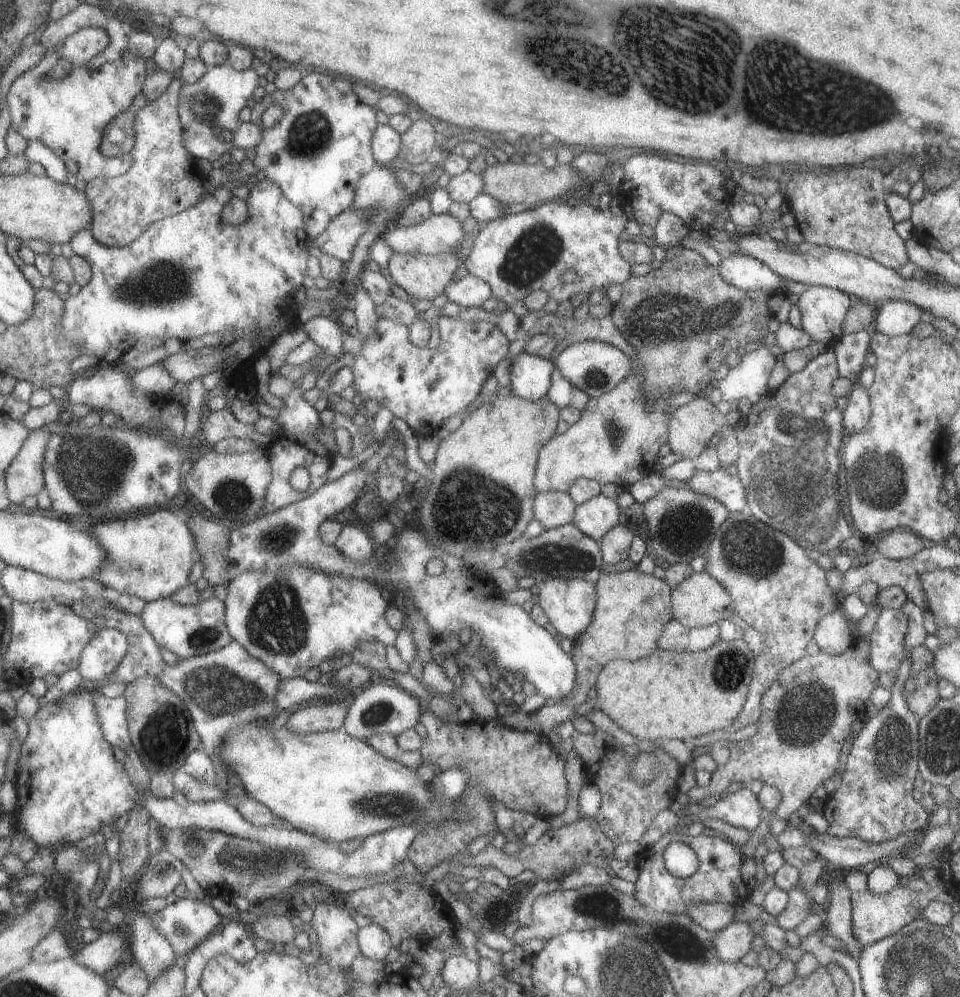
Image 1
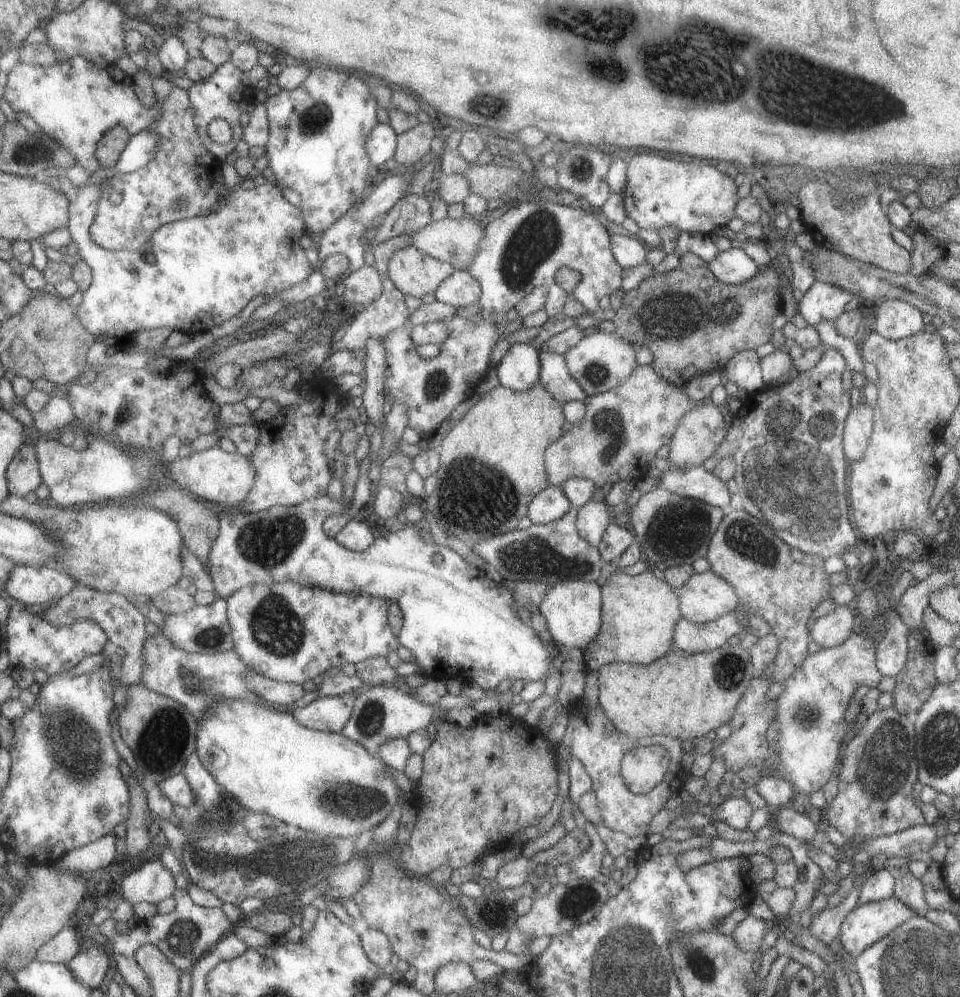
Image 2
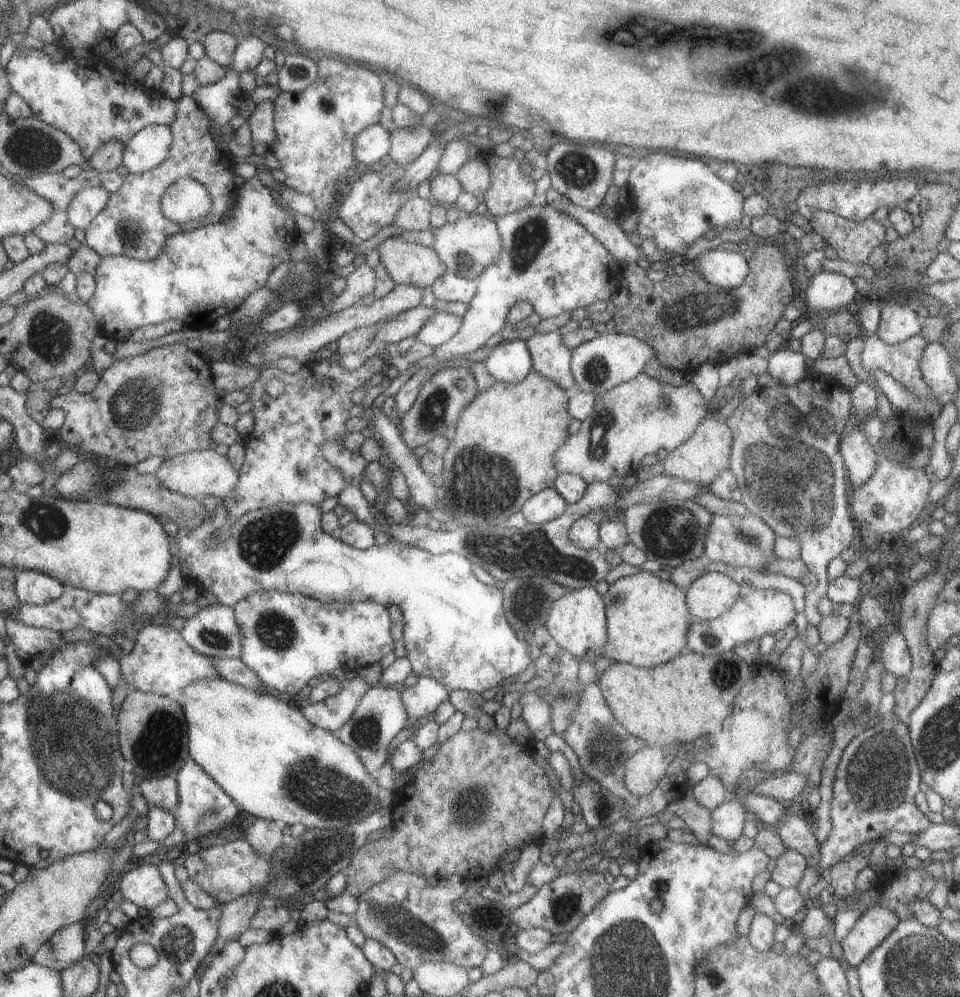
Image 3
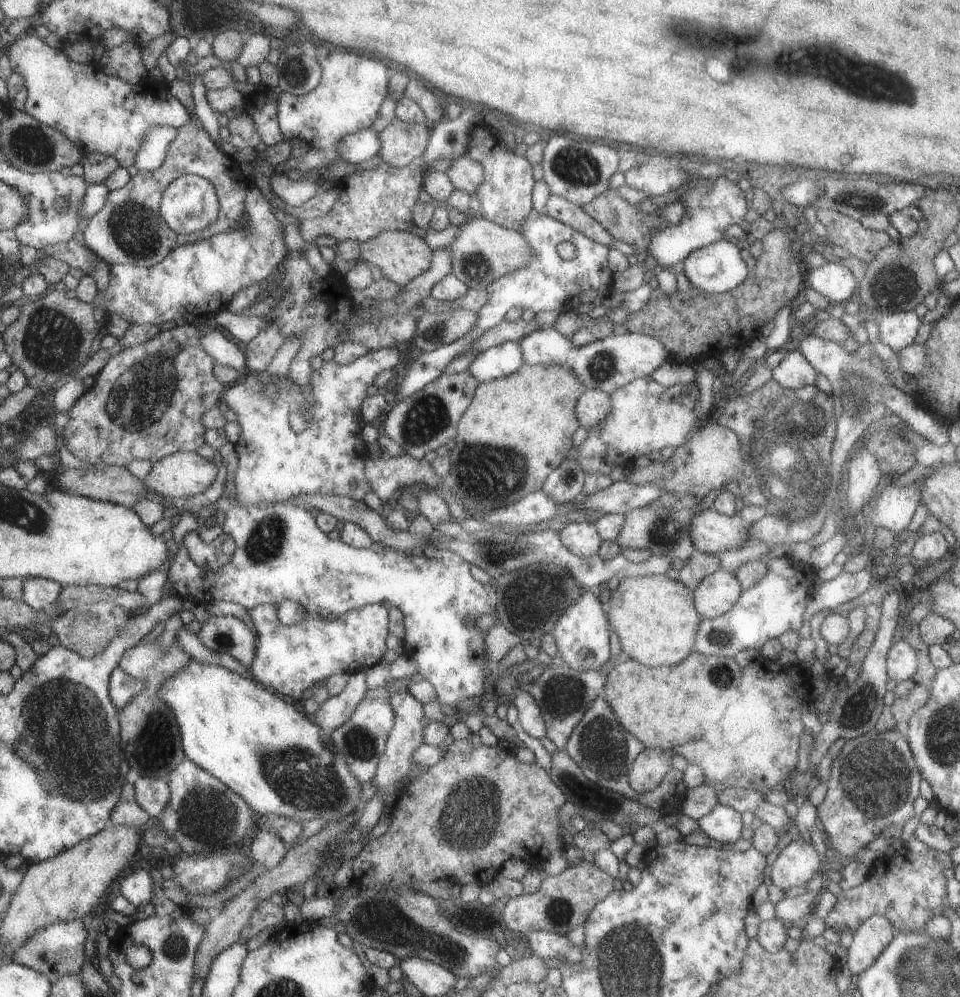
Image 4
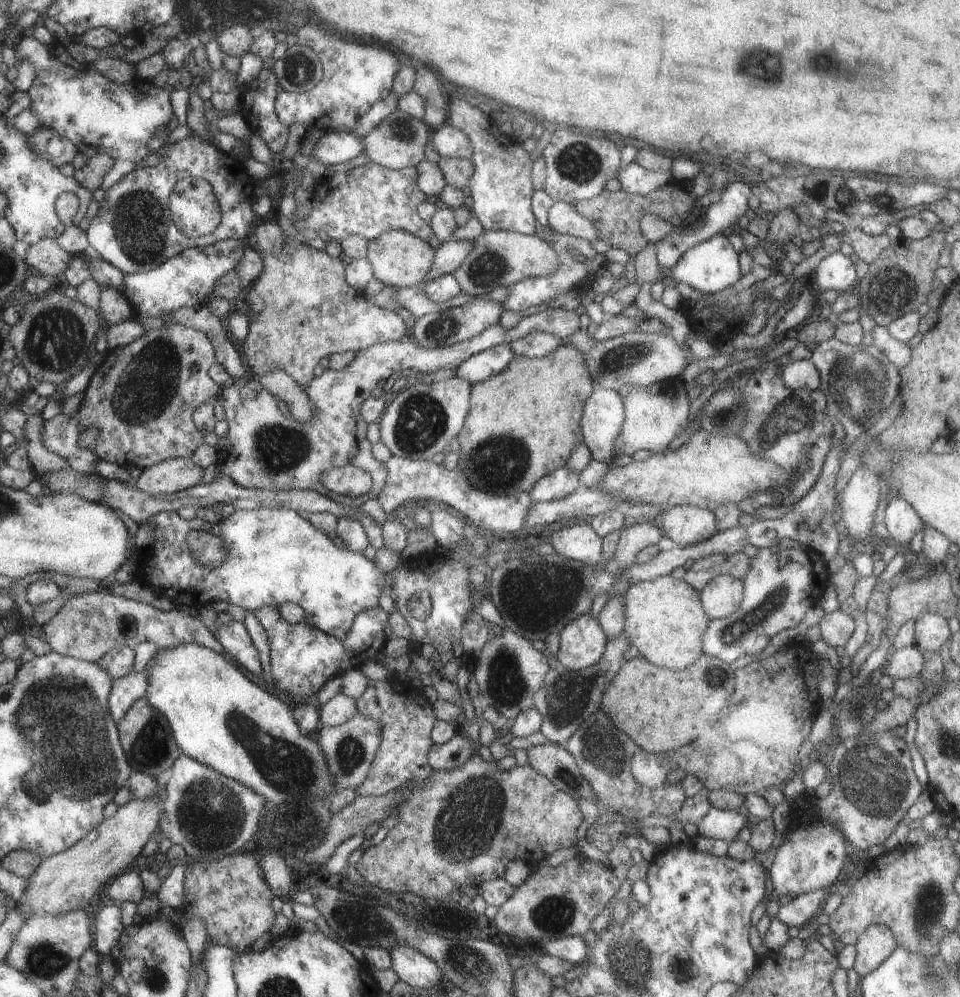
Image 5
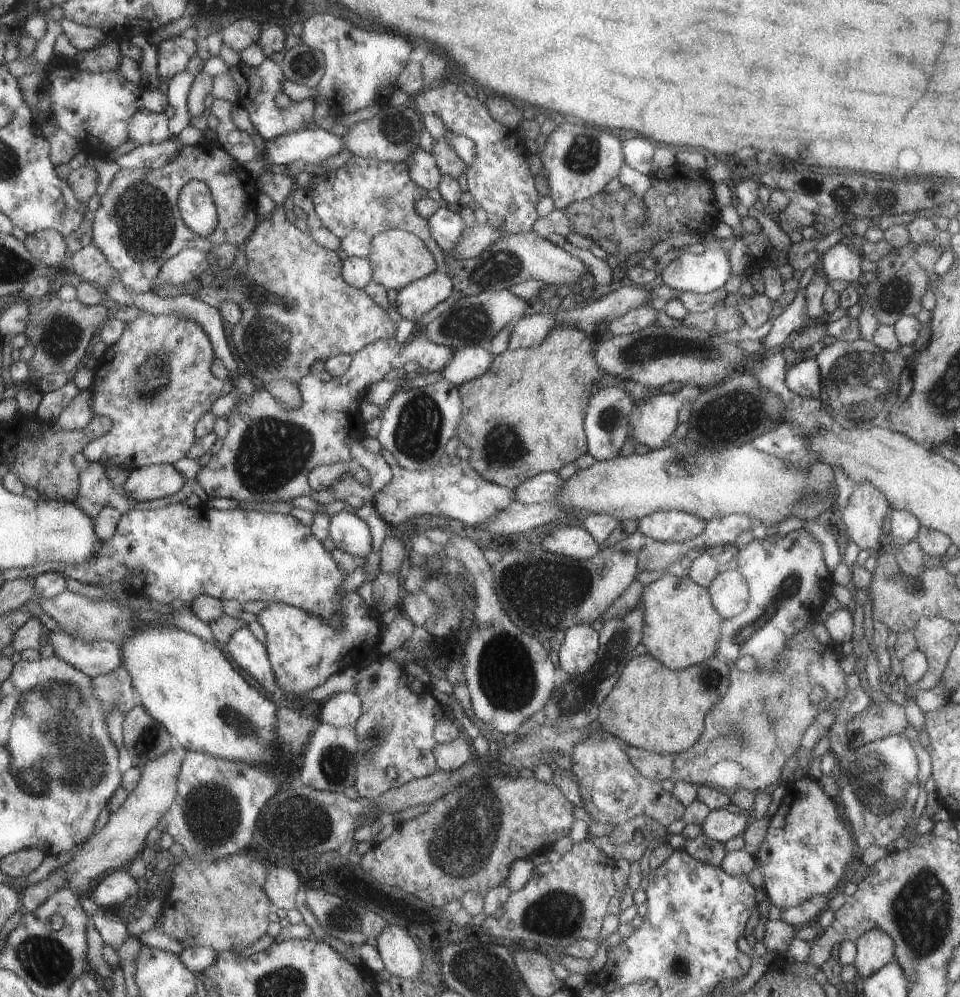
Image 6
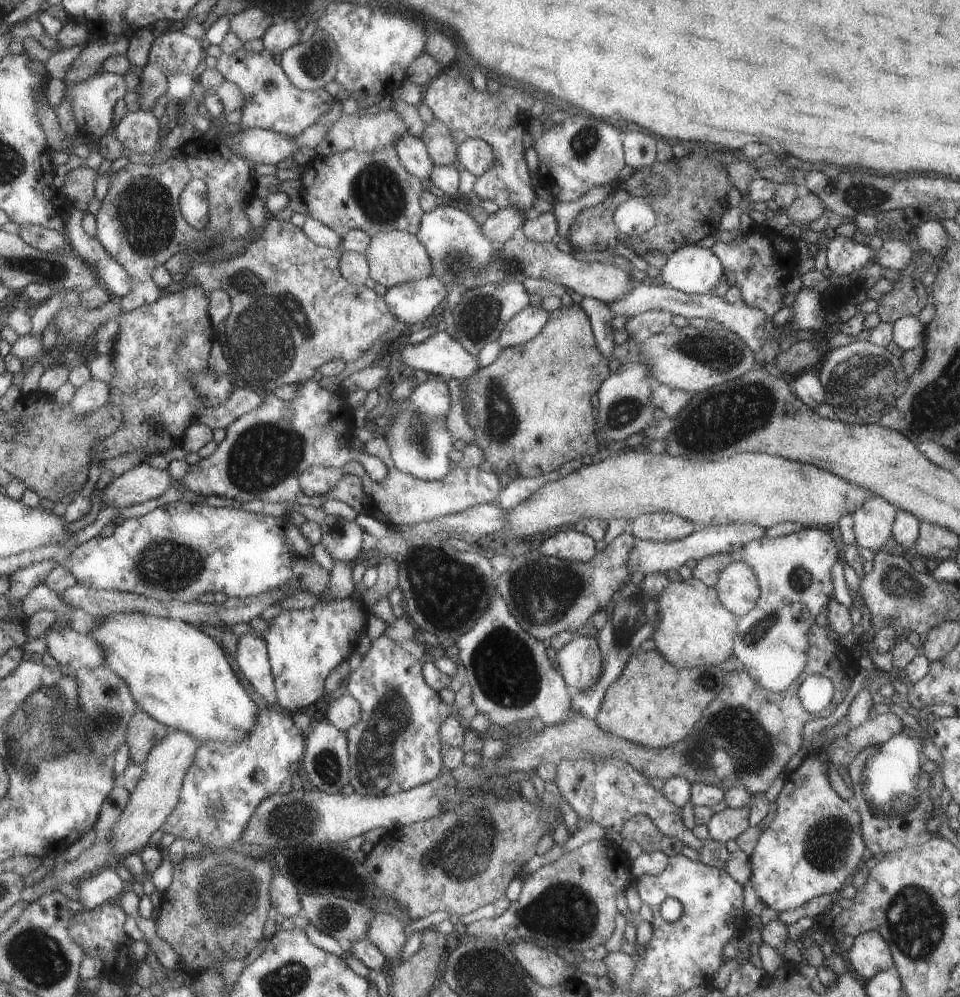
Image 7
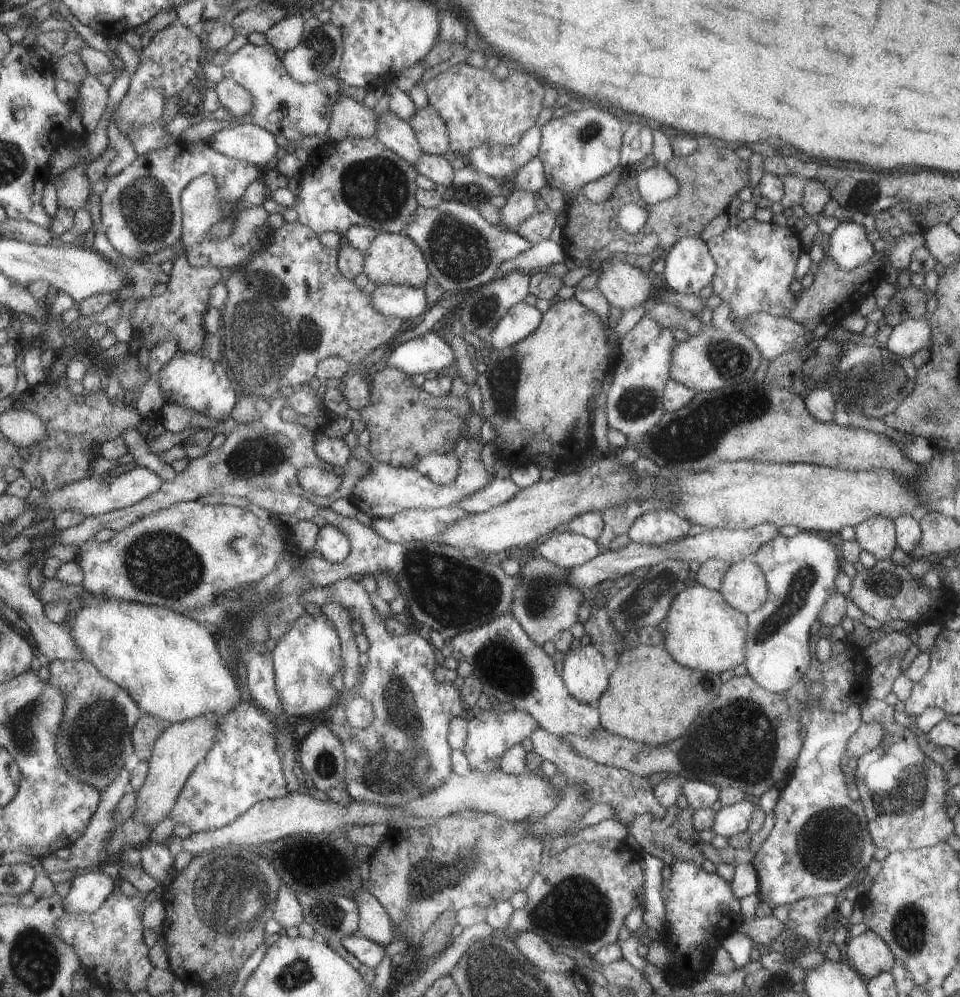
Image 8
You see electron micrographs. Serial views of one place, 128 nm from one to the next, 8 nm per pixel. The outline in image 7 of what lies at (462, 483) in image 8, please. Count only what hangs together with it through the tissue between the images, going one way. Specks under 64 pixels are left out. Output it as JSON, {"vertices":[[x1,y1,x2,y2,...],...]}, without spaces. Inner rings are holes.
{"vertices":[[384,436,372,439,362,451,370,453,386,461,390,472,382,482,372,478,364,481,366,505,364,512,379,519,386,525,411,525,425,520,435,519,468,510,468,507,483,505,493,501,501,489,498,483,499,476,483,466,461,468,455,466,445,479,429,481,401,471,395,464,393,450]]}

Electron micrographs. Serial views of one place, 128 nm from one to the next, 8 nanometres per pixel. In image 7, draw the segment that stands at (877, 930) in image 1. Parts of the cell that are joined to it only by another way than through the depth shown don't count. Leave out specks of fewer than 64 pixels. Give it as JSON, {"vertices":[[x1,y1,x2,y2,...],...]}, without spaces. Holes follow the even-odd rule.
{"vertices":[[878,931,859,934,844,957,854,966,854,972,860,974,865,981,893,967,891,950]]}

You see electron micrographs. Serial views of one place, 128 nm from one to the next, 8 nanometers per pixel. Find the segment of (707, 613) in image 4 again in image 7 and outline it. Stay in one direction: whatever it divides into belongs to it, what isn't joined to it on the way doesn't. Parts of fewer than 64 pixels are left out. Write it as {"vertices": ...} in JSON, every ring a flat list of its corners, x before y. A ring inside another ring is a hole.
{"vertices":[[740,560,730,563,713,587,722,606,737,617,750,612,761,593,756,573]]}

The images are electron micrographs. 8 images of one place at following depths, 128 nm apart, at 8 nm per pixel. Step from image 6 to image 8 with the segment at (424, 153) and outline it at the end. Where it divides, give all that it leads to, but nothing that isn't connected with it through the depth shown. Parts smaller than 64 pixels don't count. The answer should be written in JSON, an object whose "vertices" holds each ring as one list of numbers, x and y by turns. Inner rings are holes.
{"vertices":[[391,108,379,116,378,137,414,166,424,154,412,123,399,117]]}

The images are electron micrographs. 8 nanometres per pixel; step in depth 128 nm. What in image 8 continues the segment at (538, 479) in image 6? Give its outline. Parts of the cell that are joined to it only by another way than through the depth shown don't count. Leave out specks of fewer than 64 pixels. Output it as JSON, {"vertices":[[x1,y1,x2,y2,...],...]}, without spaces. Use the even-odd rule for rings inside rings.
{"vertices":[[492,478,486,486,452,507,460,507,475,515,510,500,520,489,512,482,512,479]]}

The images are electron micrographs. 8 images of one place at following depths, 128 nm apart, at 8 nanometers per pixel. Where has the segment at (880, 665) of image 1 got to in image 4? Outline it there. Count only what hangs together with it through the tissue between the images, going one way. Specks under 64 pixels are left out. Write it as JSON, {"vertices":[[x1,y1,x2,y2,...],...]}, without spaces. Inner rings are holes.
{"vertices":[[903,638,892,643,887,652,886,668,889,679,894,679,898,683,910,678,917,671,916,651]]}

